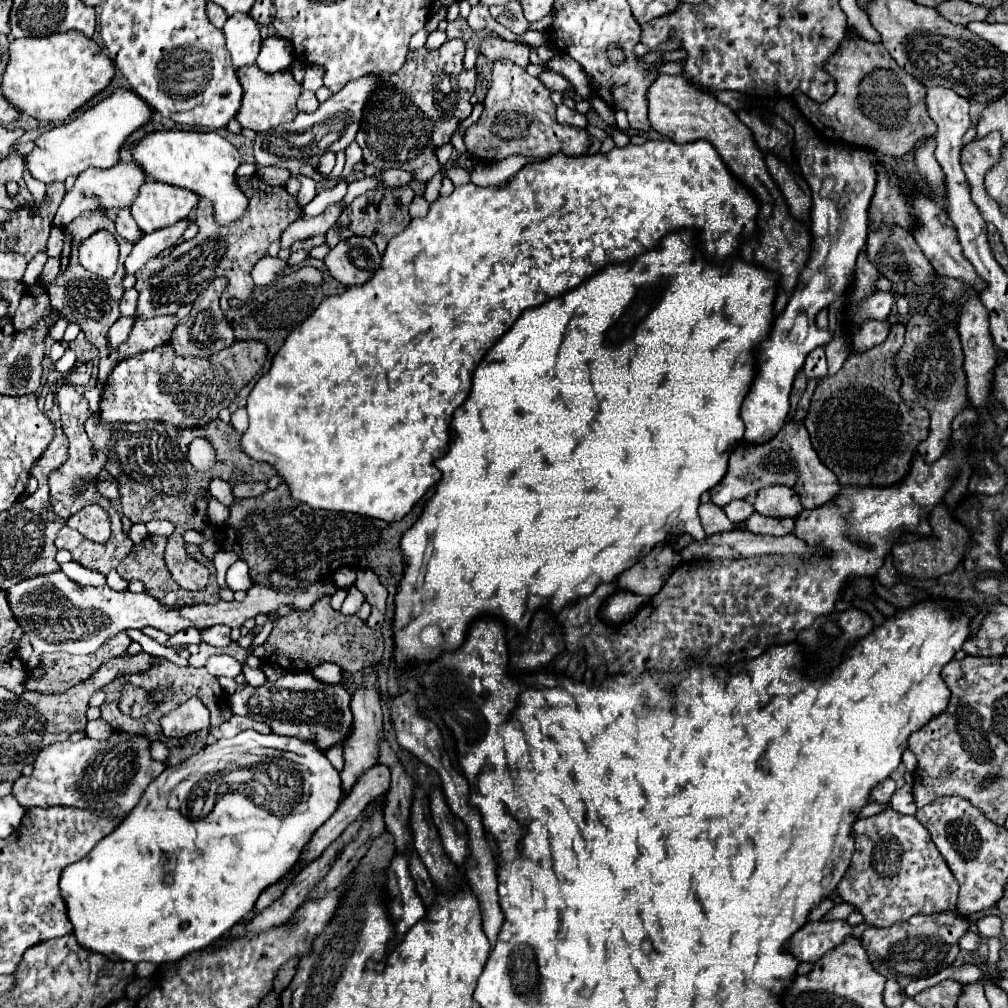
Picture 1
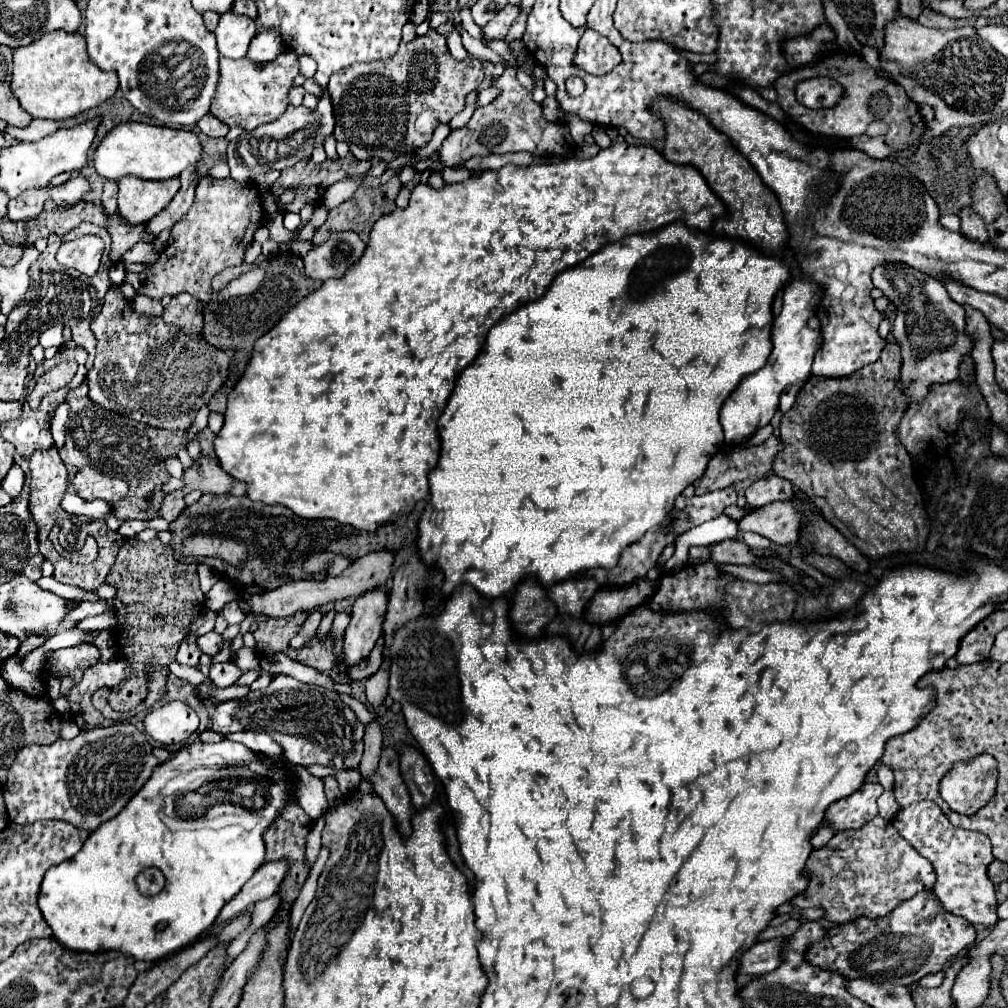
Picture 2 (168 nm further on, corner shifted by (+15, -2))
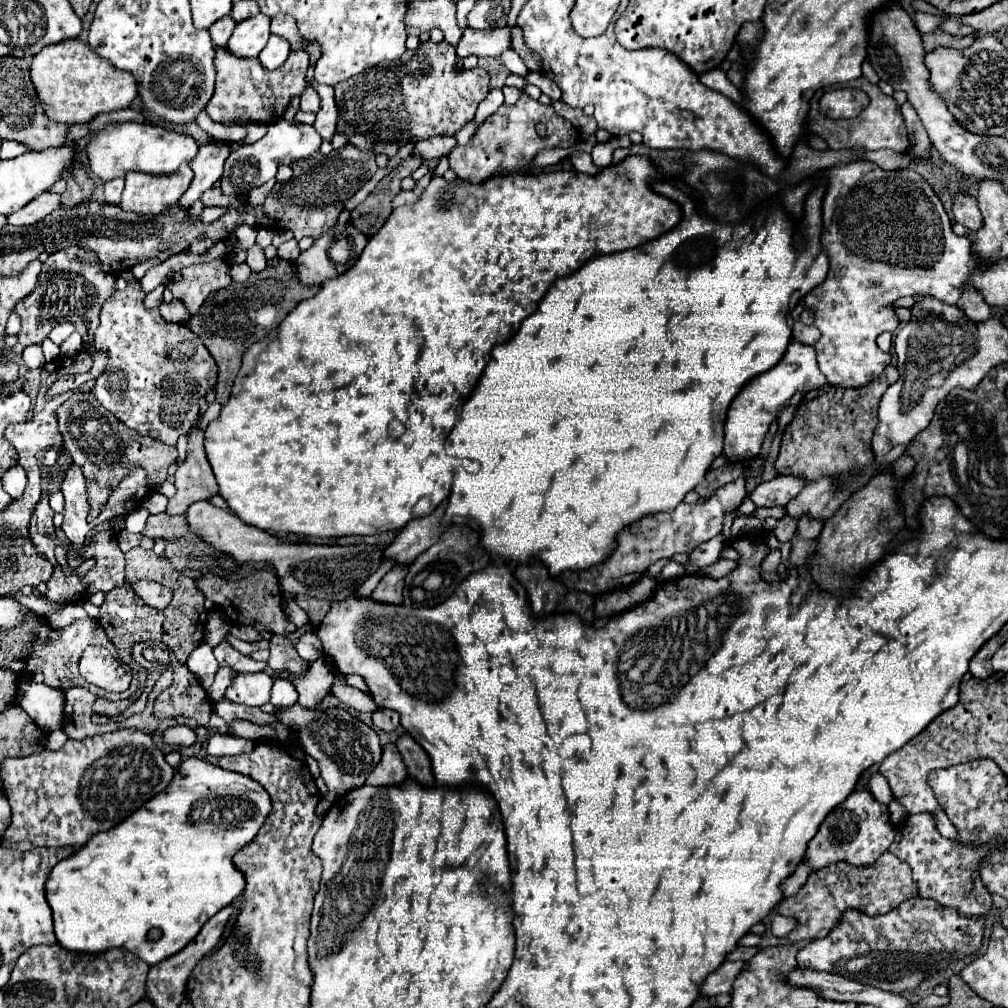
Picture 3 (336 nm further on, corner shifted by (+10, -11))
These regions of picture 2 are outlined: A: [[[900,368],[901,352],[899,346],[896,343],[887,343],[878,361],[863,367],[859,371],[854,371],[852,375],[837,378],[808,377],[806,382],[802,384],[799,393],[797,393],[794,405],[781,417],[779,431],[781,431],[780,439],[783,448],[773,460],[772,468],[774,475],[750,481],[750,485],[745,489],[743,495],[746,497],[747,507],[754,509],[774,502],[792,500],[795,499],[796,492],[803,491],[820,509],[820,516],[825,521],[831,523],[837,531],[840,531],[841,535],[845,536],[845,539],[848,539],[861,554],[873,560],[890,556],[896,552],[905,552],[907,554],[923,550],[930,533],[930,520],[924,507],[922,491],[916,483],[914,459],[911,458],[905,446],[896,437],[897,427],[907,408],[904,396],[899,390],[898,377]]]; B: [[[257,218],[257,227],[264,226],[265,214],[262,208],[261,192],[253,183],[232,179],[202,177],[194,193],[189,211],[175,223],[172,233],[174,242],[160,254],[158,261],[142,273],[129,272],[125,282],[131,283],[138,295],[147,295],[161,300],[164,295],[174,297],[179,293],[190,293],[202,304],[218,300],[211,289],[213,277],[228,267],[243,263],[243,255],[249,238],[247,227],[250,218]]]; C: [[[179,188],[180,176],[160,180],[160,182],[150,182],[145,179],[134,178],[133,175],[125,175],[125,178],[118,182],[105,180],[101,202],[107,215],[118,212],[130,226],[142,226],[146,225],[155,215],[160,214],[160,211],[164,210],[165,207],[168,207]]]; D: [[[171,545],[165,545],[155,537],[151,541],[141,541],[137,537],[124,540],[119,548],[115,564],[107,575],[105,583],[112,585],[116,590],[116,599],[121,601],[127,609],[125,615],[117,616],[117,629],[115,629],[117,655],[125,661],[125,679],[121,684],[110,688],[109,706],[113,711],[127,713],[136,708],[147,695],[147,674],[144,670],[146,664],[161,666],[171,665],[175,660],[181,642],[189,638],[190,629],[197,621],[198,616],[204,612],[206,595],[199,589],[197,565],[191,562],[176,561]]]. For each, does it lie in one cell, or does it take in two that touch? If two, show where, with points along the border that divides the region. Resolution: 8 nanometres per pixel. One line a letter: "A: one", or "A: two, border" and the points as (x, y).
A: two, border (774, 474), (786, 478), (796, 491)
B: one
C: two, border (118, 182), (116, 197), (118, 211)
D: one

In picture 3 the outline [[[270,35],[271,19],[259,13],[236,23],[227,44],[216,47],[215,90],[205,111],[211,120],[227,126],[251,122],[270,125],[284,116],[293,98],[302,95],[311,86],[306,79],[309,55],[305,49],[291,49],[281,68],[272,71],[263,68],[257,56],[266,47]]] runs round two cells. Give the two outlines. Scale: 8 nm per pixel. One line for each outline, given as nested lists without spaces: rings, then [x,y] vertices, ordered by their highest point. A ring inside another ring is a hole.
[[[259,13],[235,25],[223,48],[239,59],[257,58],[271,35],[271,19]]]
[[[216,47],[214,65],[216,68],[215,90],[212,99],[206,106],[205,114],[223,125],[246,123],[270,123],[284,116],[288,104],[293,98],[302,95],[311,86],[307,82],[306,71],[309,66],[309,55],[302,50],[289,52],[288,59],[281,68],[267,70],[260,59],[239,59],[229,54],[223,47]]]

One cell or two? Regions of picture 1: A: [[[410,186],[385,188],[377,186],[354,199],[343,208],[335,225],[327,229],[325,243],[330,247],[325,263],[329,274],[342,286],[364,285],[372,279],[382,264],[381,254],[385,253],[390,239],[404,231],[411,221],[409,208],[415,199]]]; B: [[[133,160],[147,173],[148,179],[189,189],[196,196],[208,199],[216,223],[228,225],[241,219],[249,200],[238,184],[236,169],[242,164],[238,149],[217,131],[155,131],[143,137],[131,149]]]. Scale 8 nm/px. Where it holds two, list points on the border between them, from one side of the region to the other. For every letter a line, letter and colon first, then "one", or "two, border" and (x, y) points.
A: two, border (330, 249), (345, 238), (363, 235), (373, 242), (380, 254)
B: one

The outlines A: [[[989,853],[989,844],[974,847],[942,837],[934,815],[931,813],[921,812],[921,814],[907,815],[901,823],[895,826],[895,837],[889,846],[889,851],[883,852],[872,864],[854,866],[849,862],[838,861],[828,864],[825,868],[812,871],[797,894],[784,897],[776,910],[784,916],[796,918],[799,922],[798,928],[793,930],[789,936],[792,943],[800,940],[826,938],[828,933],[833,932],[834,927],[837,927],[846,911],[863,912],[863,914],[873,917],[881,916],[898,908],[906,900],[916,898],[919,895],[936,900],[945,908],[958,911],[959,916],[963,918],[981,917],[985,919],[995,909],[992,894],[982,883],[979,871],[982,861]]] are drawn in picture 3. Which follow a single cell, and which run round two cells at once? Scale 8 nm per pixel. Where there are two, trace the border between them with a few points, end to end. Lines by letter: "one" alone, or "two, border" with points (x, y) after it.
A: two, border (889, 851), (908, 865), (919, 894)

